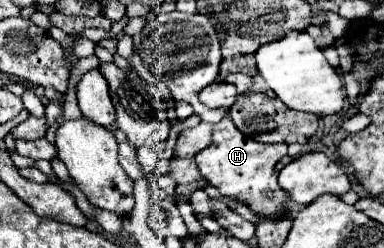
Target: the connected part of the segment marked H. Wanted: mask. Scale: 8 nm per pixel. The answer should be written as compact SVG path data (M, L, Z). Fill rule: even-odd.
M222 117L218 123L214 123L212 129L212 143L198 151L194 155L194 161L200 169L200 173L208 179L210 185L218 187L222 195L230 197L236 203L248 205L256 217L274 217L274 213L286 213L286 193L282 193L278 181L276 181L276 173L274 173L274 165L286 155L288 145L286 143L274 143L274 145L264 145L258 143L256 139L244 135L238 131L238 127L230 121L230 117Z

